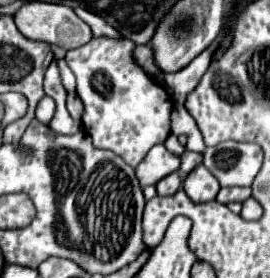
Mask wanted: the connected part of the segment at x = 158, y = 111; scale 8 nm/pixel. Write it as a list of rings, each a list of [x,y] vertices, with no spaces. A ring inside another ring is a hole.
[[[97,38],[87,42],[85,46],[79,46],[75,50],[69,50],[65,60],[69,64],[69,68],[73,70],[75,78],[77,78],[77,96],[83,102],[83,128],[85,132],[93,138],[93,146],[101,148],[101,150],[111,150],[117,156],[121,156],[129,166],[137,166],[147,152],[155,146],[155,144],[163,144],[165,138],[171,132],[171,98],[165,92],[165,88],[161,88],[159,84],[155,84],[133,60],[131,52],[133,52],[133,42],[129,42],[127,38],[123,40],[109,40],[109,38]]]

